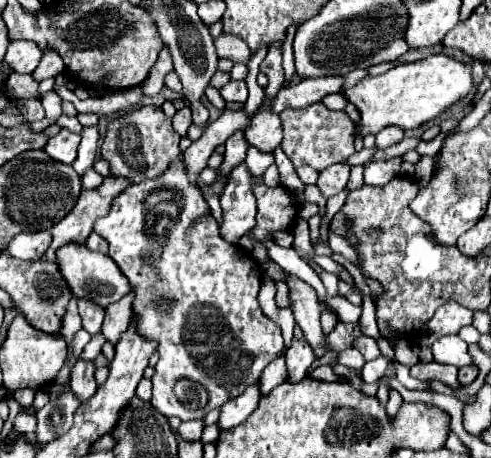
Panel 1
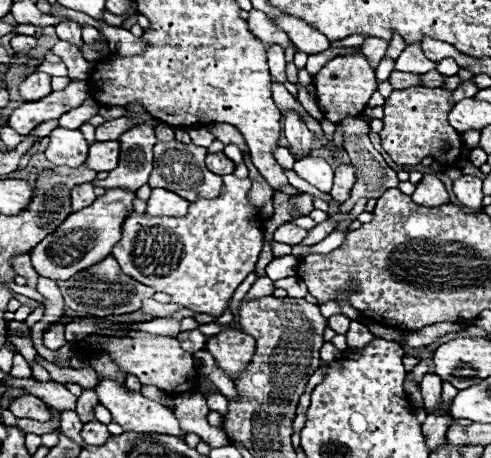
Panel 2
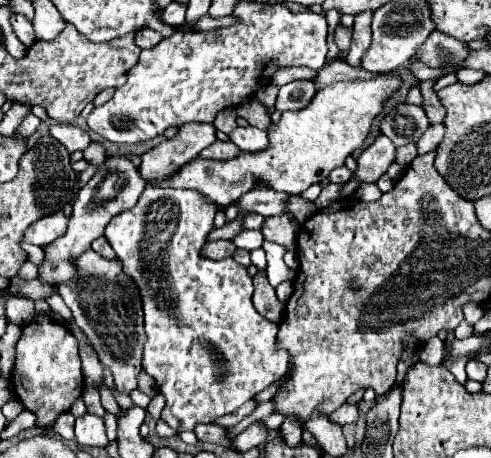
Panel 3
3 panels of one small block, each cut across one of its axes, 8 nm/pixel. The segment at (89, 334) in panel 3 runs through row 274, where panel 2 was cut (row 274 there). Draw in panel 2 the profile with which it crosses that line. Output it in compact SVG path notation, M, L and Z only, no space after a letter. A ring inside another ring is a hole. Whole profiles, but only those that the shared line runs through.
M108 256L108 258L104 258L104 260L96 262L96 264L80 270L78 274L74 274L68 280L60 280L58 286L62 290L66 306L70 306L72 310L78 310L78 312L88 312L88 314L100 316L100 318L136 312L136 310L140 310L142 302L146 298L152 298L154 292L156 292L150 286L144 286L144 284L136 282L134 278L130 278L128 274L124 274L120 270L118 262L112 256Z

